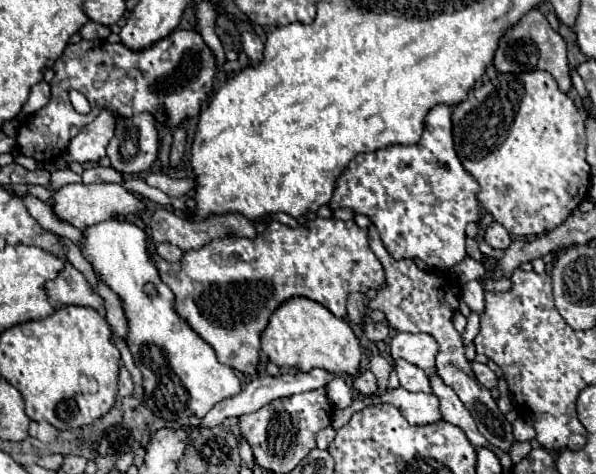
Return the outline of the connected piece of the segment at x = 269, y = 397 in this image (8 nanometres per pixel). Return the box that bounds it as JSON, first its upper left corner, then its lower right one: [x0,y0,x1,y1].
[202,369,334,427]

